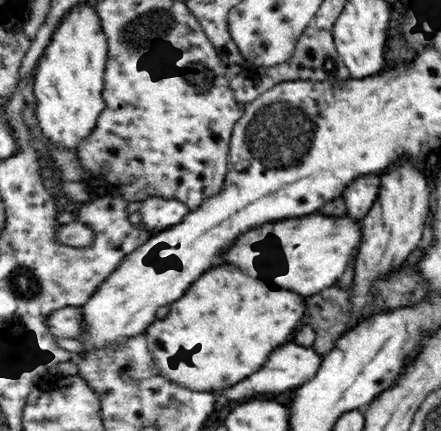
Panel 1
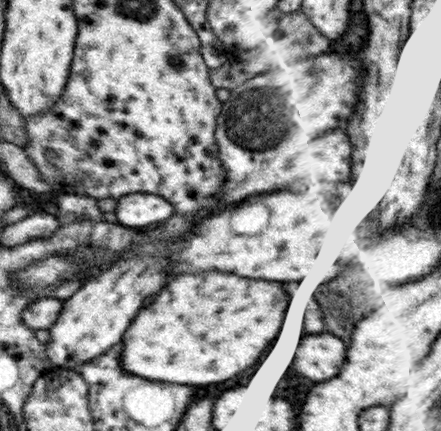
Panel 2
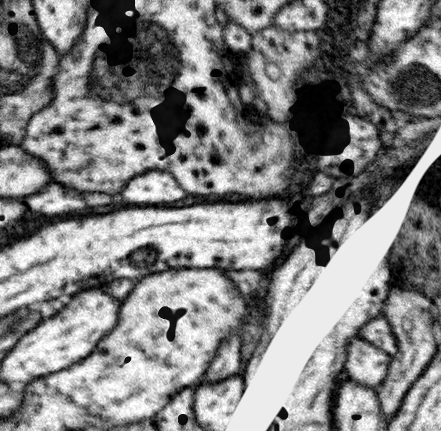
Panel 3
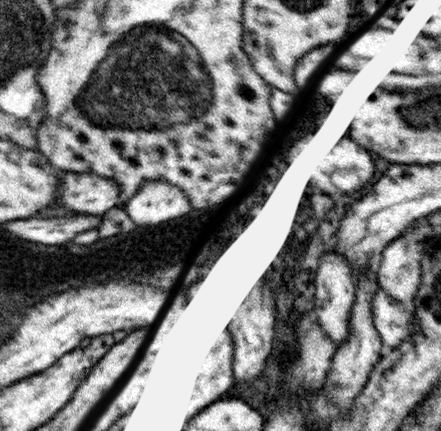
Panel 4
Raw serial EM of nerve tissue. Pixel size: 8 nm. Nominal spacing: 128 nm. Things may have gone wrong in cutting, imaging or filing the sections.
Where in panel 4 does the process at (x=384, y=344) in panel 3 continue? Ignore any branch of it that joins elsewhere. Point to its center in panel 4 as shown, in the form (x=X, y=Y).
(x=391, y=323)

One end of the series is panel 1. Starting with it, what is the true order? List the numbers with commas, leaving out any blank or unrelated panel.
1, 2, 3, 4

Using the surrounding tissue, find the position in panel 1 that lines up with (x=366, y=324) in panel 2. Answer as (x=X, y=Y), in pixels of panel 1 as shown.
(x=346, y=332)

